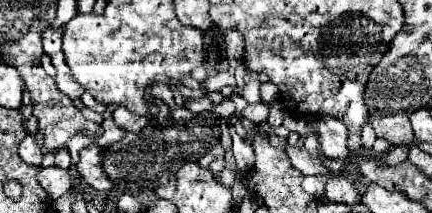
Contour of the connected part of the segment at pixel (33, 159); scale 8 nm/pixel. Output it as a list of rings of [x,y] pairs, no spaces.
[[[27,134],[25,140],[19,144],[19,156],[23,158],[23,162],[27,162],[27,164],[31,164],[31,166],[41,166],[43,154],[41,154],[37,142],[35,142],[29,134]]]

